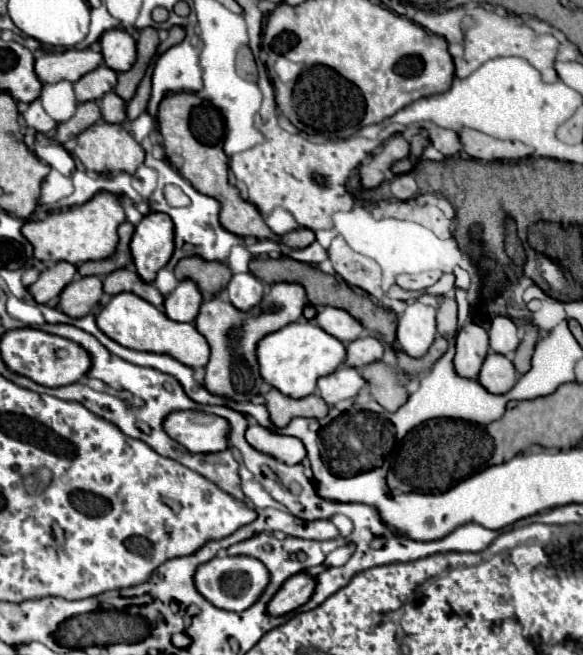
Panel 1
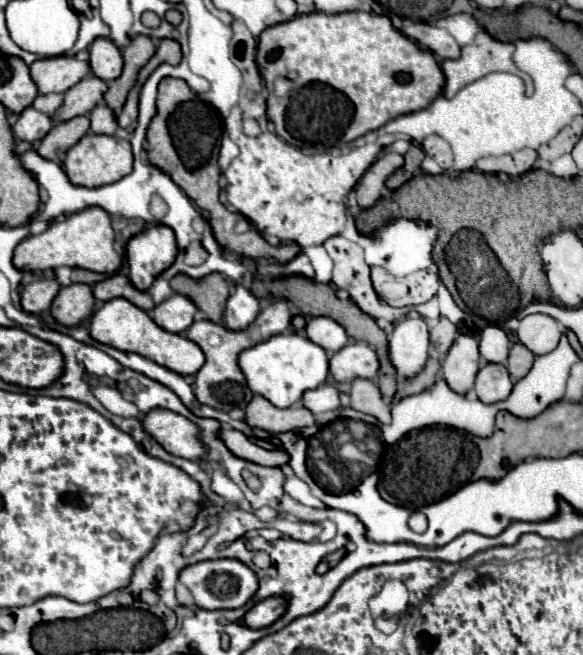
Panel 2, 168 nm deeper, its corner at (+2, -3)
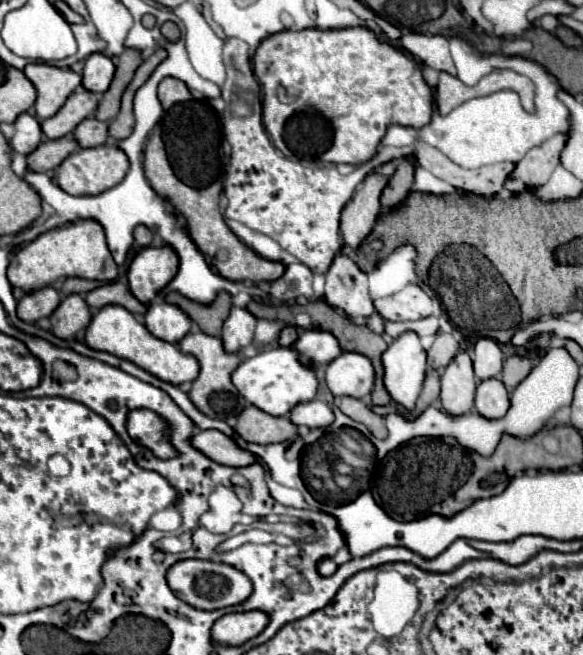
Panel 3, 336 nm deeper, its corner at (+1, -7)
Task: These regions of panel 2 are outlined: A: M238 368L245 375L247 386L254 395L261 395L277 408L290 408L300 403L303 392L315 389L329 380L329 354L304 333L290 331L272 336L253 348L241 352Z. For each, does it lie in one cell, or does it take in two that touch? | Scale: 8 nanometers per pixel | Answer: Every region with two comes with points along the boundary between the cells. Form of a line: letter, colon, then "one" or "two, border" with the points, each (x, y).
A: one

